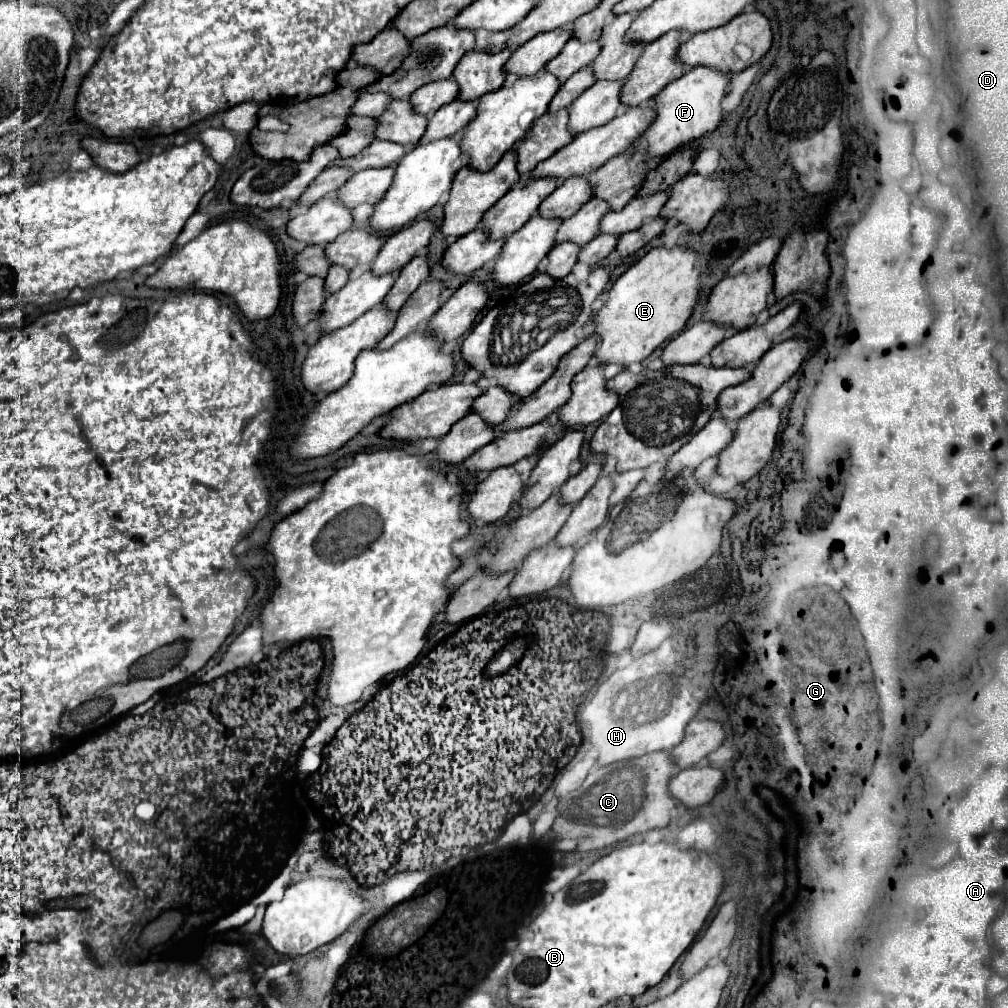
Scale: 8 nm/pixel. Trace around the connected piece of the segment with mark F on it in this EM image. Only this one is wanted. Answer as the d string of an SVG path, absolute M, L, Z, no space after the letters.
M694 66L682 78L670 82L654 98L656 120L652 122L648 132L644 132L646 150L654 156L668 156L674 150L690 144L692 140L698 140L700 136L714 132L724 118L722 100L728 94L730 82L732 82L730 72L720 72L708 66Z

